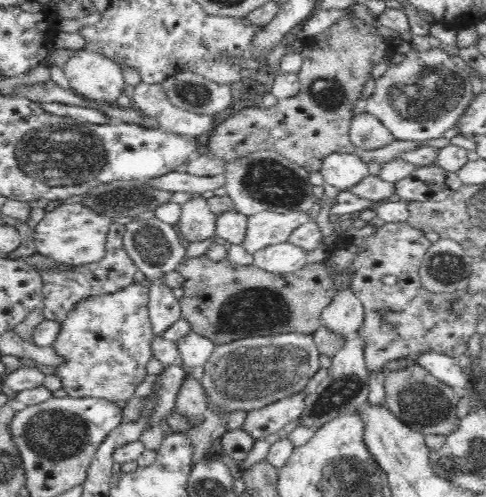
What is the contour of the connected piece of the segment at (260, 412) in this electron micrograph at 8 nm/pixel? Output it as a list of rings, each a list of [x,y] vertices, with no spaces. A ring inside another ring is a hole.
[[[305,388],[291,393],[278,402],[267,404],[247,413],[243,429],[255,440],[260,440],[282,430],[303,413],[308,394]]]

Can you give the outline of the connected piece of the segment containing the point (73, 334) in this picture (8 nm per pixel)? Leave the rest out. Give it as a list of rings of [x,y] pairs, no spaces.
[[[131,284],[128,288],[122,289],[114,294],[104,295],[101,297],[90,297],[85,301],[79,302],[78,308],[70,314],[70,318],[63,322],[62,331],[59,332],[58,340],[54,343],[54,348],[57,354],[63,356],[67,360],[62,366],[56,368],[56,374],[62,379],[62,388],[71,397],[86,397],[86,398],[102,398],[110,402],[117,403],[119,401],[128,401],[134,396],[134,390],[144,380],[146,376],[146,366],[152,360],[151,344],[154,342],[155,336],[152,332],[152,324],[149,318],[149,289],[138,284]]]

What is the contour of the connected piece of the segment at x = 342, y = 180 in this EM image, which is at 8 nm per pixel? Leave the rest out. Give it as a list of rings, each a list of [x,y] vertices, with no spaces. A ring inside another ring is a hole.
[[[358,153],[326,155],[319,170],[326,184],[338,191],[350,191],[369,176],[368,165],[360,159]]]

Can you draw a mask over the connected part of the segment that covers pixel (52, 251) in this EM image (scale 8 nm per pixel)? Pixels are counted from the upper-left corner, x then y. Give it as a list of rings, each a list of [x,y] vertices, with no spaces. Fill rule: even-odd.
[[[78,204],[56,207],[49,214],[45,214],[44,219],[37,224],[34,237],[37,252],[68,266],[102,262],[106,258],[106,242],[113,223],[114,221],[105,214],[98,216]]]

